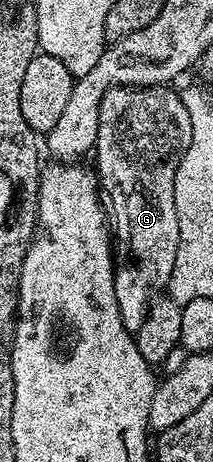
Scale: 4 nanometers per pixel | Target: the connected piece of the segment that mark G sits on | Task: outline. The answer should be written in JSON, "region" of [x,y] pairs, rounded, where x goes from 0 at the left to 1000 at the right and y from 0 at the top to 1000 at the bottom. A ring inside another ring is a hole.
{"region":[[[817,188],[516,190],[493,212],[474,212],[437,364],[479,422],[512,435],[549,667],[568,671],[568,693],[620,723],[648,721],[653,708],[681,697],[690,671],[732,639],[728,623],[779,626],[822,582],[840,539],[840,483],[831,446],[812,437],[812,394],[831,385],[831,359],[869,325],[887,325],[901,299],[906,264],[887,255],[887,238],[869,238],[869,221],[850,221]]]}

